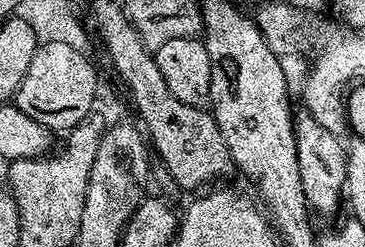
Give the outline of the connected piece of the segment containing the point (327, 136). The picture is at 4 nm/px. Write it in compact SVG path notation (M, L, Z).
M306 110L298 111L293 118L294 142L297 147L297 164L301 175L302 189L308 207L316 214L333 215L343 203L347 181L349 157L342 143L344 141L310 116Z

